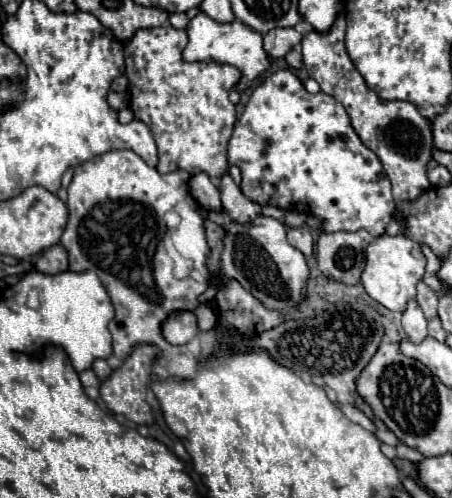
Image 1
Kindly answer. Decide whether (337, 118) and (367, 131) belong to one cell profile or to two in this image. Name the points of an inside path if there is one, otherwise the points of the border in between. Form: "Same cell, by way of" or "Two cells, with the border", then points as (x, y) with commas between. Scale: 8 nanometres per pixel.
Two cells, with the border (325, 94), (333, 96), (339, 104), (343, 105), (343, 108), (345, 108), (349, 115), (351, 126), (357, 132), (361, 142), (379, 157)

